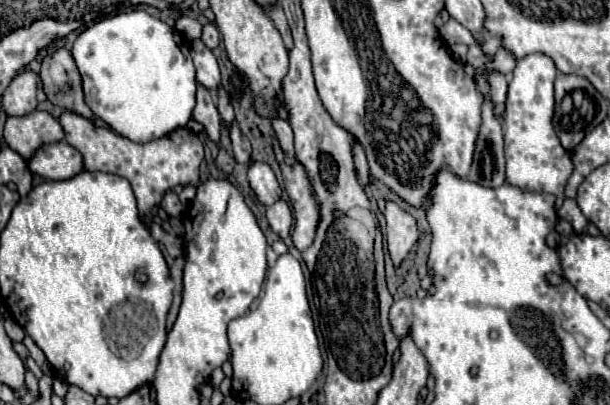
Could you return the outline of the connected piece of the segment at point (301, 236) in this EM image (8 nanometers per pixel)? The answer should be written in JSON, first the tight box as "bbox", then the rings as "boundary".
{"bbox":[274,142,320,252],"boundary":[[[274,142],[274,150],[276,150],[276,158],[282,166],[286,192],[288,192],[292,208],[294,208],[292,240],[294,240],[294,246],[302,252],[314,240],[314,232],[316,232],[318,218],[320,218],[318,216],[318,204],[312,198],[312,188],[310,188],[310,182],[306,178],[306,172],[302,168],[302,164],[296,164],[294,168],[288,168],[284,164],[284,154],[282,154],[278,142]]]}

